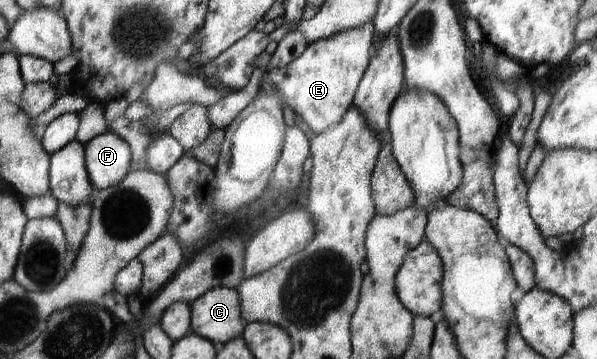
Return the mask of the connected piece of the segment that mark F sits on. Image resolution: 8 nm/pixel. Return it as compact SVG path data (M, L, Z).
M109 130L88 141L85 149L87 170L95 191L119 184L133 168L129 145Z

